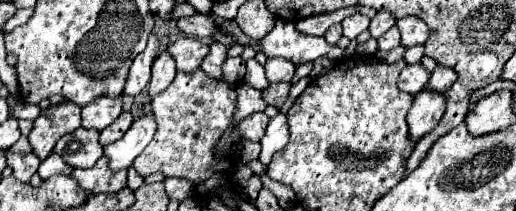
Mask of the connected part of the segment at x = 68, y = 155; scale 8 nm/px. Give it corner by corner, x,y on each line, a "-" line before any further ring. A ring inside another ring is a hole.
78,127
76,131
64,135
54,151
70,165
70,167
92,167
104,155
104,147
98,143
96,129

